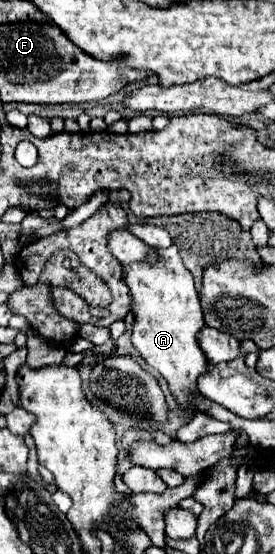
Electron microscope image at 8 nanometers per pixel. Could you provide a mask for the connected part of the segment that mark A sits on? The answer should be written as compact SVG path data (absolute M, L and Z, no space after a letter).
M177 246L155 250L157 262L123 266L123 282L131 292L131 312L135 314L131 342L141 358L169 382L175 400L183 408L189 408L193 406L191 392L197 392L197 376L207 368L205 356L201 348L197 348L197 330L205 326L203 312L193 276L183 266Z

